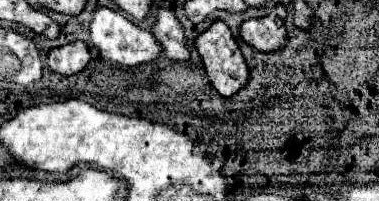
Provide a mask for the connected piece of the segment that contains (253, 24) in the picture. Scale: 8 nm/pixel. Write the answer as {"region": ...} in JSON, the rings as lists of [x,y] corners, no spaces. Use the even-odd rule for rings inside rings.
{"region":[[[273,16],[245,20],[239,26],[239,30],[241,30],[241,38],[261,52],[279,50],[285,42],[285,34],[287,34],[285,26],[279,24]]]}

